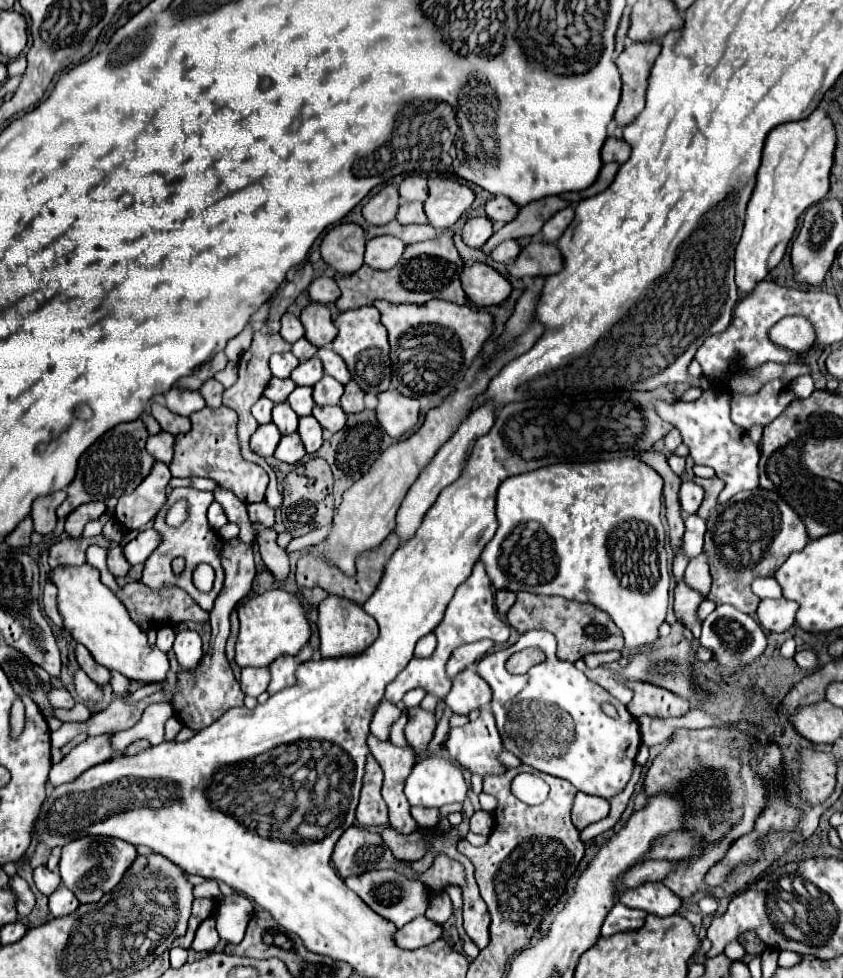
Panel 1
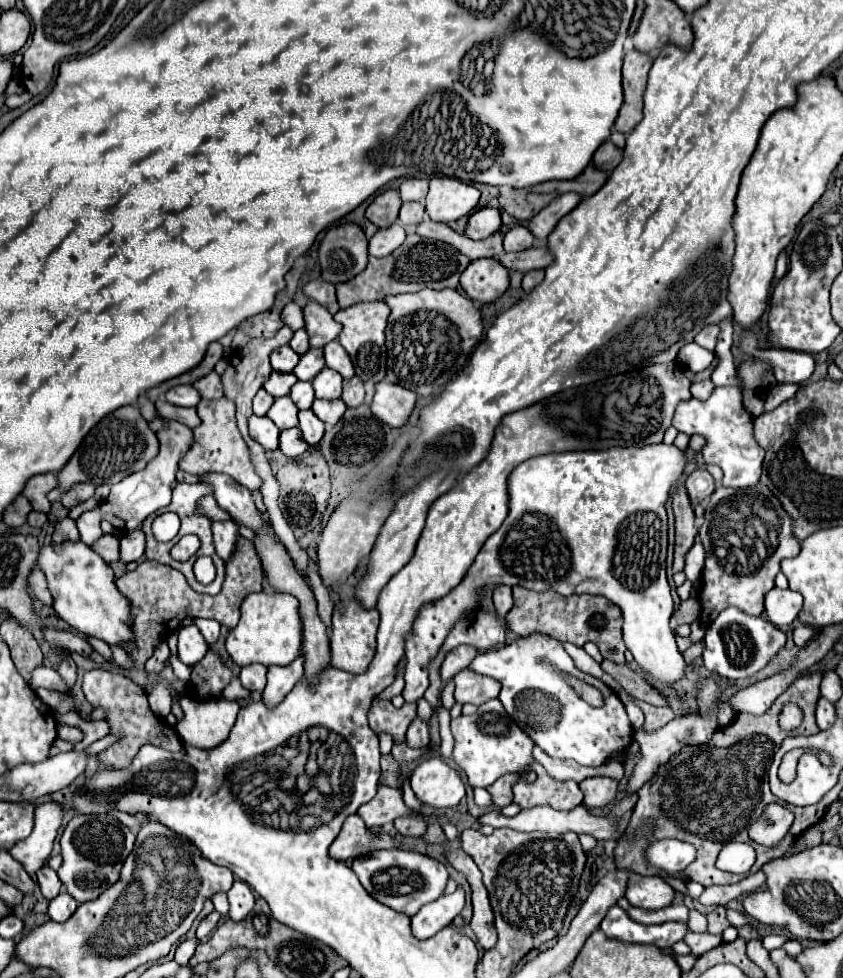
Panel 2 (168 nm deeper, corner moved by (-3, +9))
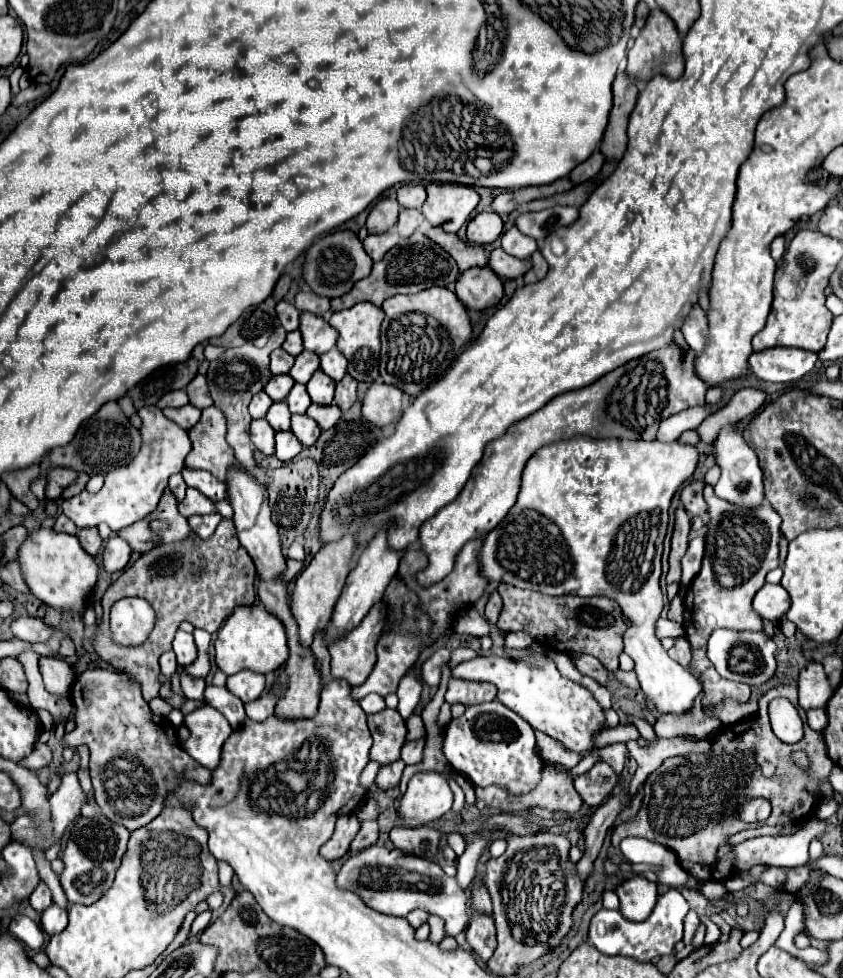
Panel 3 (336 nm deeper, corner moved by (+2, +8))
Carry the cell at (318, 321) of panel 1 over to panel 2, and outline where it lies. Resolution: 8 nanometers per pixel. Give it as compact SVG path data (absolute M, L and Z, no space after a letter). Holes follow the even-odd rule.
M310 300L306 304L304 320L306 320L306 332L310 336L310 346L314 348L324 348L328 342L336 340L340 334L340 324L318 302Z

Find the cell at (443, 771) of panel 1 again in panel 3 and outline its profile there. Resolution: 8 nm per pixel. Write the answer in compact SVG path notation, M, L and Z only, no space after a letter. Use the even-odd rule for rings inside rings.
M419 771L411 777L401 799L399 817L405 827L427 825L441 819L453 807L453 791L437 771Z

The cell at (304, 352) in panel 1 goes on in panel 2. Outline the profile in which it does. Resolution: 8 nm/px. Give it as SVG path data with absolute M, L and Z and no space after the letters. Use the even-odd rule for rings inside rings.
M304 328L294 332L294 338L290 340L290 346L292 346L292 350L294 350L296 354L300 354L300 356L310 348L310 344L308 344L308 334L306 334Z

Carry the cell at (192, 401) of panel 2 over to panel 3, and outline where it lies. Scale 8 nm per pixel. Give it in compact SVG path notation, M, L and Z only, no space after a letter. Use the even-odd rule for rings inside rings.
M169 391L169 393L165 393L157 401L157 407L159 409L165 409L165 407L183 407L185 403L189 403L189 397L187 397L185 391Z

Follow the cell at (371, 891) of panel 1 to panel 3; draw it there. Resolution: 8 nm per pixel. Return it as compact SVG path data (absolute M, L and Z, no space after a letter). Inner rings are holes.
M371 845L355 855L349 855L341 871L337 873L337 885L341 889L357 893L369 907L379 913L407 917L409 911L419 907L429 911L431 915L439 915L445 921L447 935L451 937L461 933L469 921L465 913L467 897L465 891L457 887L457 881L453 877L447 877L437 863L403 853L399 849Z

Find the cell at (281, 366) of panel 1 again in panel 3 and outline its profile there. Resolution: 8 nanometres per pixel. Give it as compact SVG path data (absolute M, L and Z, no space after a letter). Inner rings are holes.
M275 349L271 353L271 373L273 375L281 375L281 373L289 373L289 369L293 367L295 357L289 355L285 349Z

